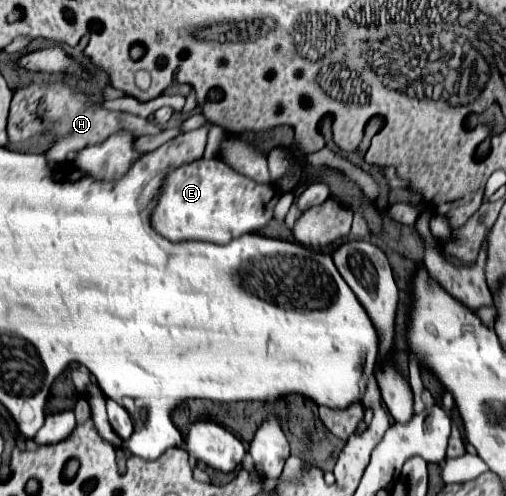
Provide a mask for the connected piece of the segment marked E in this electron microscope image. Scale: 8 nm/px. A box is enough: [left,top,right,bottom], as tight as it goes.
[149,159,281,245]

